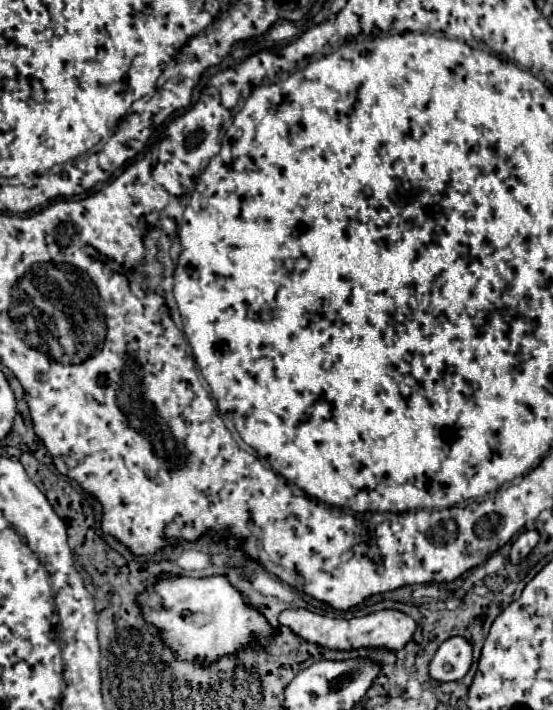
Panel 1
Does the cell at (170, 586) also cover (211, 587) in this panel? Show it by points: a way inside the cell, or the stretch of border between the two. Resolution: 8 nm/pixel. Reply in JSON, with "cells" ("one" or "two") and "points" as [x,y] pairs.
{"cells":"one","points":[[190,589]]}

